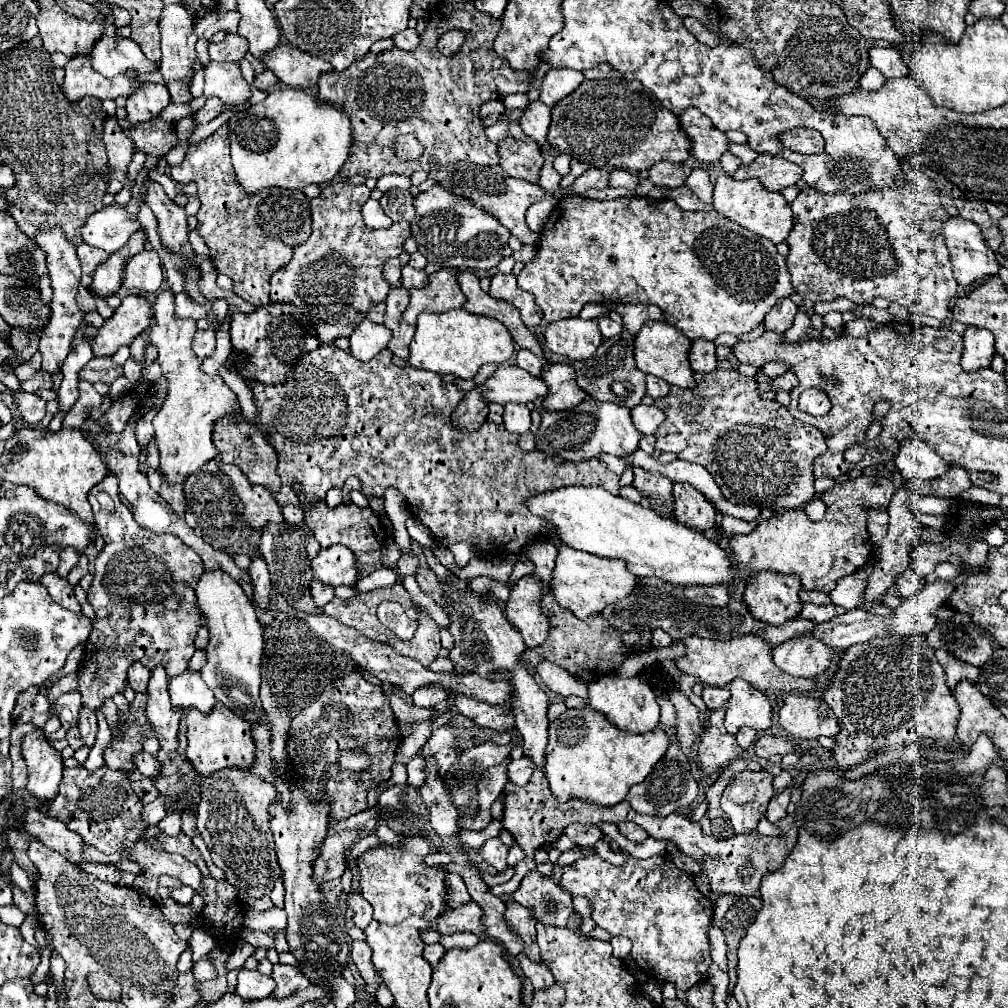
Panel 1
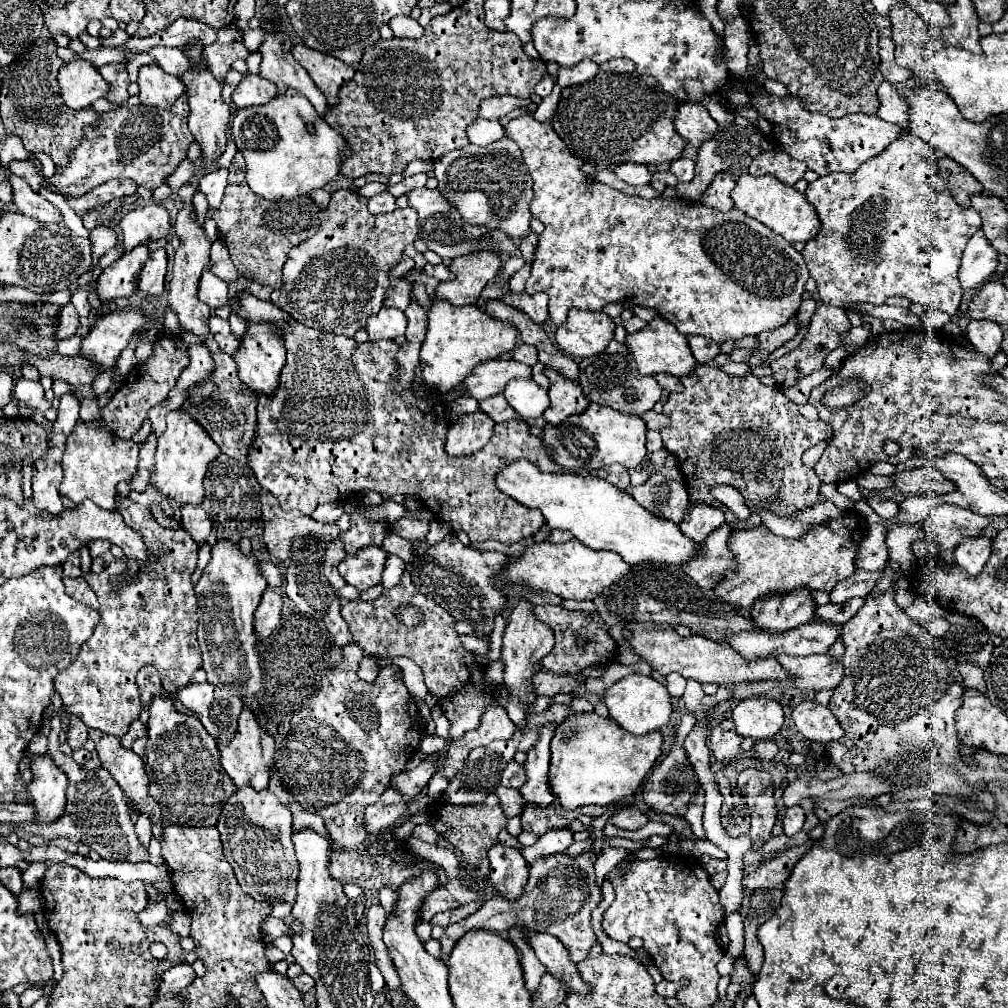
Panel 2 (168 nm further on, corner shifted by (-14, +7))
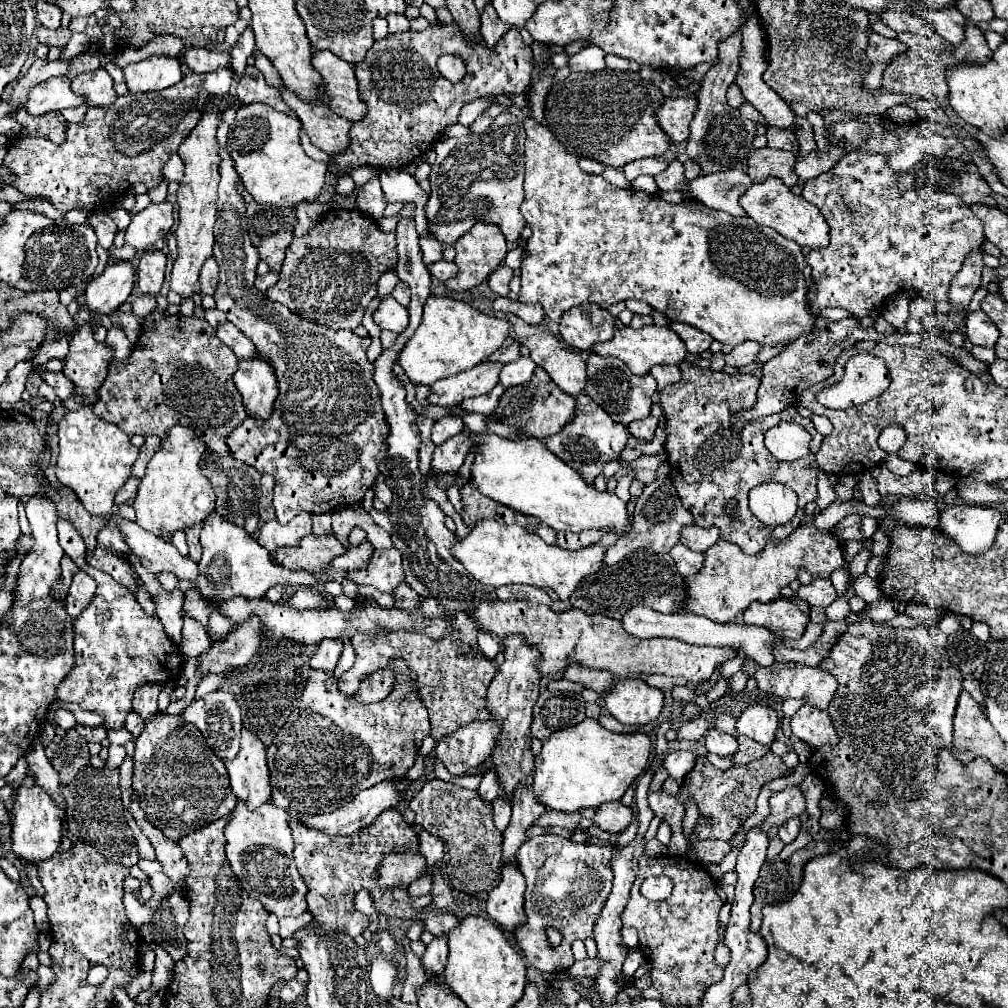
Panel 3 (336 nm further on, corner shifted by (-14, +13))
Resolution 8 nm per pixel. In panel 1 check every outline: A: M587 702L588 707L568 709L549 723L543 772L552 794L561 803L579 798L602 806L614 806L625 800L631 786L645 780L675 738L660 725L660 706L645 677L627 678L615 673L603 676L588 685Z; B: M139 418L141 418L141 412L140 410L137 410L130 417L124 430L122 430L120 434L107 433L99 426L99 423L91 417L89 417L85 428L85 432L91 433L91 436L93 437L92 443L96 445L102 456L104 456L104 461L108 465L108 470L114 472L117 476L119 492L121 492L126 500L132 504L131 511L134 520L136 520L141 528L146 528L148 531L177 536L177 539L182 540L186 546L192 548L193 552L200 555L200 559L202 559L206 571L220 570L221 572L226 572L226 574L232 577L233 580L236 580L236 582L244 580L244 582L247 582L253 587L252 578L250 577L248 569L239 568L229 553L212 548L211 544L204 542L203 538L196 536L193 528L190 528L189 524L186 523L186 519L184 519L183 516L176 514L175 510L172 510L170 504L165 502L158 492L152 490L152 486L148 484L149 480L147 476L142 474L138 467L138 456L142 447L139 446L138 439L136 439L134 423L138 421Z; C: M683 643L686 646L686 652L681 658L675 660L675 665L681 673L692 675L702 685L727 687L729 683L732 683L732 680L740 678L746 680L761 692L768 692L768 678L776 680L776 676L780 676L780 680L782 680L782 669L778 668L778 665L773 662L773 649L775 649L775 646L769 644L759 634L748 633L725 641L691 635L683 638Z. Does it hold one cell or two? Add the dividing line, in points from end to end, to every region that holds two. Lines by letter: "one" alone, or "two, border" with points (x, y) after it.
A: two, border (589, 705), (600, 711), (612, 723), (627, 731), (640, 733), (659, 725)
B: one
C: one

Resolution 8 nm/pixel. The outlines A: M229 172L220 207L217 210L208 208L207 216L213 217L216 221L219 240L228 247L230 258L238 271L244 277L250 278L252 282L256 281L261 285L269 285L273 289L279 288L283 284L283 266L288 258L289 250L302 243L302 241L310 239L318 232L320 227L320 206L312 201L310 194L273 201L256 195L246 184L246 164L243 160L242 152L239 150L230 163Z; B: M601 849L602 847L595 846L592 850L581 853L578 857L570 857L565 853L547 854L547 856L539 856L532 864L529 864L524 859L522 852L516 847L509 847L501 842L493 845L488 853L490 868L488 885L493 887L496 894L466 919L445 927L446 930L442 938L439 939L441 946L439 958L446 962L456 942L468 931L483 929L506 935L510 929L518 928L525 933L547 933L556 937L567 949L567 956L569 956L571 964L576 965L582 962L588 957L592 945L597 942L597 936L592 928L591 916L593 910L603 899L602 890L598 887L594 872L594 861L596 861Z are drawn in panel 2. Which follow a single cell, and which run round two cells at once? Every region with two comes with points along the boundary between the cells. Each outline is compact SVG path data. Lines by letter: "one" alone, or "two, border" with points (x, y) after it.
A: one
B: two, border (529, 864), (524, 890), (517, 899), (507, 900), (496, 893)

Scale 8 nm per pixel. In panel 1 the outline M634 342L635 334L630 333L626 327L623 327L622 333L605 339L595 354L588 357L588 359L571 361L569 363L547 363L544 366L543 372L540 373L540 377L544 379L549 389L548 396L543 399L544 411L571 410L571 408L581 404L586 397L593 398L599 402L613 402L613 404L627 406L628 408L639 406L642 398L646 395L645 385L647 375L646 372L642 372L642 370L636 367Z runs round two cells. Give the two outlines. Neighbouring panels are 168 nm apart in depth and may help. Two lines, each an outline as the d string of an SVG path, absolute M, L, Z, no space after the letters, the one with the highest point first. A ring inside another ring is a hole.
M623 327L622 333L605 339L595 354L588 359L570 362L575 370L576 382L582 390L585 390L587 397L599 402L613 402L613 404L628 408L641 404L642 398L646 395L647 375L646 372L642 372L636 367L634 342L635 334Z
M547 363L540 377L548 385L549 393L543 399L544 411L571 410L587 397L576 382L571 363Z

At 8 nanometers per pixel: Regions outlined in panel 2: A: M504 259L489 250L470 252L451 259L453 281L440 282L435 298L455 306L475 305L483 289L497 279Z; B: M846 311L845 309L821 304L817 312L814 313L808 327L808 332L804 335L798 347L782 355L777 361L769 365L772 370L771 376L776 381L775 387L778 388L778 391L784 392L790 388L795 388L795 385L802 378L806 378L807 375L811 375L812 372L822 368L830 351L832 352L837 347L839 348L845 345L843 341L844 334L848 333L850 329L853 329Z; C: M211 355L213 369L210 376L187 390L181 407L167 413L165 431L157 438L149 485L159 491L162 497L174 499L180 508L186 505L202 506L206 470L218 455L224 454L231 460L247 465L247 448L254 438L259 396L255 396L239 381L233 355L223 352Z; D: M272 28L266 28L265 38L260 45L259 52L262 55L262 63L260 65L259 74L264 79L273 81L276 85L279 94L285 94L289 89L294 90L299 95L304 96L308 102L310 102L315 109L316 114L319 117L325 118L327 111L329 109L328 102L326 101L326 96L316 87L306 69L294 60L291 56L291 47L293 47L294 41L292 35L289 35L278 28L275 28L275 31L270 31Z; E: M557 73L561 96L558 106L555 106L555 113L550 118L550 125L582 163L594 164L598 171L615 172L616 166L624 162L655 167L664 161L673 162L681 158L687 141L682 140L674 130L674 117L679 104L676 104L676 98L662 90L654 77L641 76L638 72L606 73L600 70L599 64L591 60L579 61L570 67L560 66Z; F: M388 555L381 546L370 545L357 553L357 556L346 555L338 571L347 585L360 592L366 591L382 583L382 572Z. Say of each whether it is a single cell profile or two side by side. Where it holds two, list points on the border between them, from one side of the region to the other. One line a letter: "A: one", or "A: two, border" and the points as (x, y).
A: one
B: one
C: two, border (179, 408), (193, 418), (221, 453)
D: one
E: two, border (600, 71), (579, 84), (567, 85), (561, 88)
F: one

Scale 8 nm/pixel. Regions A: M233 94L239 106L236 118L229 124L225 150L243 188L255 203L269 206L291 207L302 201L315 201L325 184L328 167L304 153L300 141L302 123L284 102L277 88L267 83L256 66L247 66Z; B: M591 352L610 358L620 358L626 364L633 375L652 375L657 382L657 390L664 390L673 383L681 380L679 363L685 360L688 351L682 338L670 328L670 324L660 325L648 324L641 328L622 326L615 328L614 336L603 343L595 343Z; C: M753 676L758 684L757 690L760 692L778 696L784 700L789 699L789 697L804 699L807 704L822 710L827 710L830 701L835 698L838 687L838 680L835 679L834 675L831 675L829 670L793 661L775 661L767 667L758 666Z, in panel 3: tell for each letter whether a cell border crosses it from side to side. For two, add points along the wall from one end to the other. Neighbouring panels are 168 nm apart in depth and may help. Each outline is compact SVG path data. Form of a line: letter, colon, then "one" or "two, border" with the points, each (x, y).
A: two, border (239, 105), (249, 102), (264, 102), (279, 112), (294, 116)
B: two, border (678, 365), (656, 364), (649, 373)
C: one

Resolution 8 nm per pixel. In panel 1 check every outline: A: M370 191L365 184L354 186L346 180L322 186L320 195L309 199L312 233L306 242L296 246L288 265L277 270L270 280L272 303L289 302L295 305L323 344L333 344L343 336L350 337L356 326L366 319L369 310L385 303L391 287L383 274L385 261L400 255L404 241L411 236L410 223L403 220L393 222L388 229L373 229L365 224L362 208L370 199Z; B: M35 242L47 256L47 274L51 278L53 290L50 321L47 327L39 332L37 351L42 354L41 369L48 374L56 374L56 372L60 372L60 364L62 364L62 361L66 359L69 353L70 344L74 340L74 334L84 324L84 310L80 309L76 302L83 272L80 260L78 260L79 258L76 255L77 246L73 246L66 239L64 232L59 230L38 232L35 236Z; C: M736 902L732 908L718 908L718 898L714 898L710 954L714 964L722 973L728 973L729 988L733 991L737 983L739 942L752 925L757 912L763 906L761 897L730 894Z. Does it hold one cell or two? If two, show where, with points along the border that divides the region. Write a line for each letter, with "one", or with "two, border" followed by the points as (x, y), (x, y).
A: one
B: one
C: two, border (713, 925), (722, 932), (725, 939), (727, 946), (727, 972)

